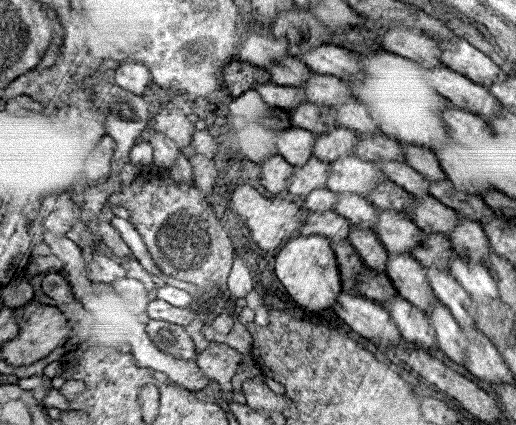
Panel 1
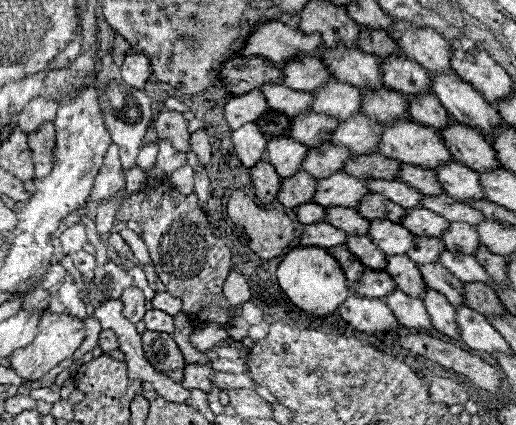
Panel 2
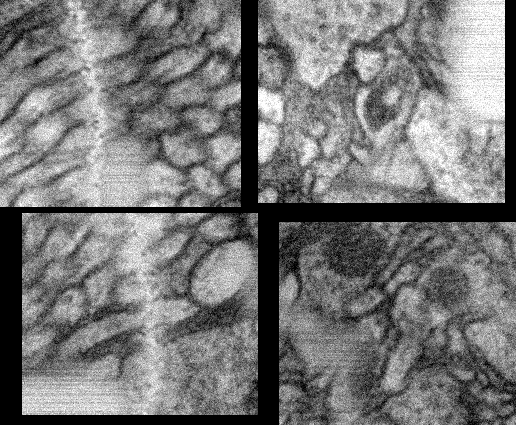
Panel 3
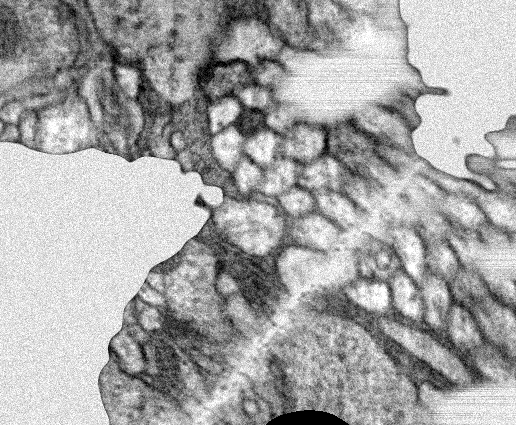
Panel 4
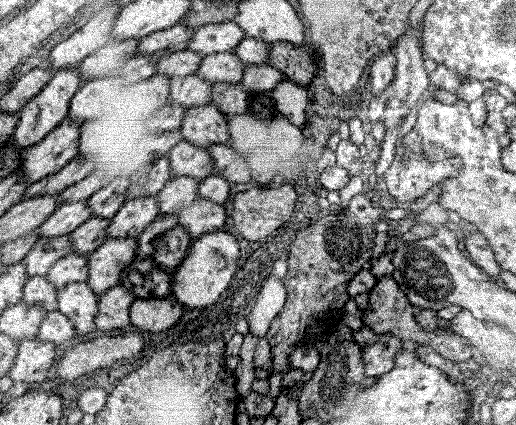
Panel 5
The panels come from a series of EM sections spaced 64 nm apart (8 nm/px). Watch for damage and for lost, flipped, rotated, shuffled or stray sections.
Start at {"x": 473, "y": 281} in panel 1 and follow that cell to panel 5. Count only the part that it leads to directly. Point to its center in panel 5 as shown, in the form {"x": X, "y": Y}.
{"x": 46, "y": 251}

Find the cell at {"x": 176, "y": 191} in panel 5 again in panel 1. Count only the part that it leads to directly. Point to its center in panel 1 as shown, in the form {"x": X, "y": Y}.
{"x": 359, "y": 210}

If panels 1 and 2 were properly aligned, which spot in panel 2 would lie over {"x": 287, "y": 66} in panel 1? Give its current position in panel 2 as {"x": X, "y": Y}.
{"x": 313, "y": 69}

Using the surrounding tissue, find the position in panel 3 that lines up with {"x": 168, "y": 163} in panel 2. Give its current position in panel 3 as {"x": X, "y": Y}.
{"x": 341, "y": 165}

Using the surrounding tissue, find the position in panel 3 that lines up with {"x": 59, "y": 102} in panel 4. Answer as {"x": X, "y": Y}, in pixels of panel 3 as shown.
{"x": 447, "y": 97}

